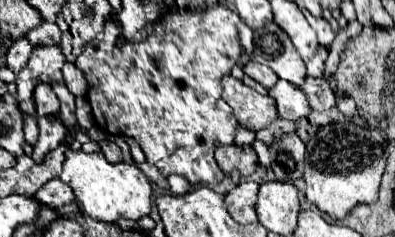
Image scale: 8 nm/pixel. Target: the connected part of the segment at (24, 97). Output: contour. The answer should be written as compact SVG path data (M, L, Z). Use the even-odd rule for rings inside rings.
M38 46L32 50L28 64L16 78L16 106L20 112L34 114L34 88L36 84L54 84L56 80L62 80L62 66L66 64L66 58L58 46Z

